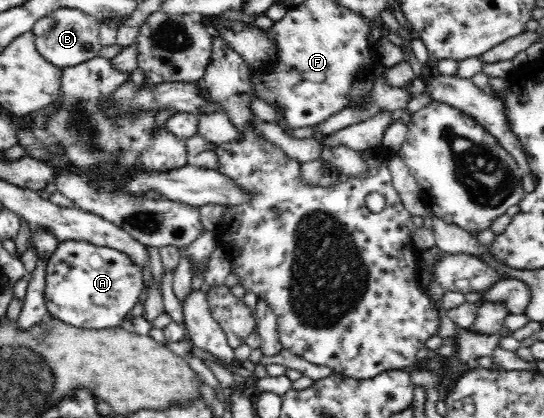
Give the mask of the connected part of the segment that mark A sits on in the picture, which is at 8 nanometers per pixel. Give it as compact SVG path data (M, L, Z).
M60 241L46 268L45 299L53 318L78 328L120 327L144 288L142 272L126 254L88 242Z

